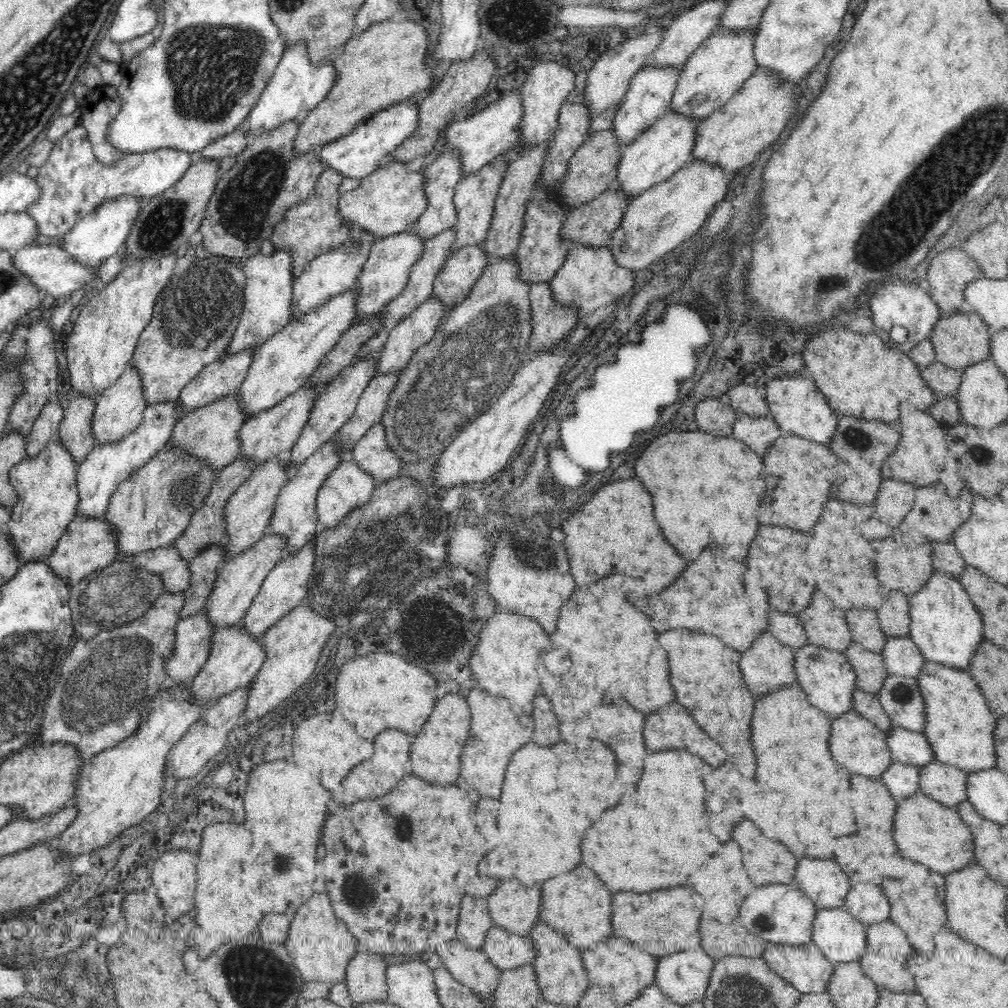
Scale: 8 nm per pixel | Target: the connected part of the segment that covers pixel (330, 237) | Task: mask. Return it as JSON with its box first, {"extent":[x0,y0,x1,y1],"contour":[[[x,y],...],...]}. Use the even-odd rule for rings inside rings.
{"extent":[271,167,350,278],"contour":[[[326,167],[317,180],[313,194],[296,207],[289,208],[284,218],[276,223],[271,240],[276,248],[288,251],[292,256],[294,278],[298,278],[304,272],[311,260],[332,251],[332,248],[338,247],[350,236],[349,222],[342,218],[338,207],[341,197],[339,186],[343,178],[338,171]]]}

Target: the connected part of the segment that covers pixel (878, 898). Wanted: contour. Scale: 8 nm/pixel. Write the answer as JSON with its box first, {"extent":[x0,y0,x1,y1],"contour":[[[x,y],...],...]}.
{"extent":[846,883,891,925],"contour":[[[852,883],[846,898],[846,910],[862,925],[890,921],[891,904],[879,885]]]}

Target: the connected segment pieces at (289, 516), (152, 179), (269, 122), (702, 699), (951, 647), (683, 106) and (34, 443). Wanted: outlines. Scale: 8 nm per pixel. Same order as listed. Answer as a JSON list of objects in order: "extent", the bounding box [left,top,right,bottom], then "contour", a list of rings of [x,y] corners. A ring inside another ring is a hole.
[{"extent":[268,435,352,558],"contour":[[[335,435],[318,451],[310,455],[304,463],[293,468],[288,484],[281,488],[268,531],[270,534],[281,535],[281,538],[285,539],[286,546],[283,557],[290,558],[292,554],[312,539],[312,536],[319,530],[316,508],[317,494],[328,475],[352,453],[352,450],[345,450],[343,446],[338,441],[338,436]]]},{"extent":[27,124,192,236],"contour":[[[77,124],[73,130],[53,143],[48,160],[39,167],[37,183],[41,186],[41,195],[33,205],[29,205],[27,213],[36,221],[37,231],[40,235],[55,236],[66,235],[74,225],[86,214],[96,207],[108,203],[112,199],[122,198],[123,195],[135,196],[137,199],[147,200],[149,197],[159,195],[168,190],[190,168],[192,159],[190,152],[174,151],[170,148],[162,148],[148,152],[127,154],[114,165],[103,165],[92,152],[92,143],[88,138],[86,129]]]},{"extent":[247,42,337,138],"contour":[[[304,42],[287,47],[274,69],[268,86],[247,116],[248,122],[250,122],[248,132],[252,134],[250,138],[262,135],[266,131],[272,131],[288,120],[298,118],[302,121],[322,100],[325,100],[336,79],[337,70],[329,58],[314,64],[309,59],[308,47]]]},{"extent":[658,630,756,776],"contour":[[[670,630],[658,640],[668,652],[670,682],[678,702],[686,706],[695,721],[720,746],[724,746],[728,758],[738,766],[744,776],[754,776],[756,756],[752,752],[752,740],[748,740],[754,700],[750,698],[752,692],[740,674],[740,654],[716,636],[706,636],[700,632],[692,634],[690,630]],[[722,698],[730,700],[722,702]],[[738,736],[742,736],[742,740]]]},{"extent":[909,571,983,671],"contour":[[[934,571],[932,578],[909,597],[909,634],[922,651],[926,661],[969,671],[970,660],[976,656],[983,636],[983,619],[969,599],[962,583],[945,572]]]},{"extent":[670,29,757,119],"contour":[[[718,29],[688,57],[682,66],[676,90],[673,92],[670,110],[685,118],[704,119],[743,87],[743,84],[757,69],[756,57],[753,55],[753,42],[757,29],[732,31]]]},{"extent":[26,399,64,459],"contour":[[[58,399],[48,400],[40,411],[40,416],[36,418],[32,431],[26,441],[26,457],[32,459],[39,455],[48,442],[56,437],[60,423],[64,418],[64,408]]]}]

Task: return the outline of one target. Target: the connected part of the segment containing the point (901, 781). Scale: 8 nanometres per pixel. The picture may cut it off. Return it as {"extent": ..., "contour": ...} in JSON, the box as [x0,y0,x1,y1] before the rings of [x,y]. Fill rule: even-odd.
{"extent":[880,761,920,800],"contour":[[[893,761],[880,779],[894,800],[904,800],[920,792],[919,778],[919,767]]]}

